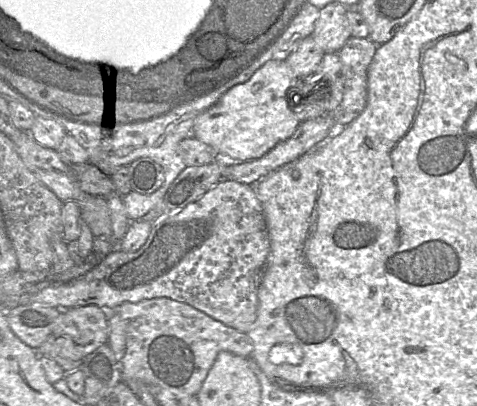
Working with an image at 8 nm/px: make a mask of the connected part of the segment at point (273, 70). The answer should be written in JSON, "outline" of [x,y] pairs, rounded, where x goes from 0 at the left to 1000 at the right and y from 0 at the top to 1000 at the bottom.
{"outline":[[[597,148],[560,153],[520,200],[486,214],[451,259],[413,288],[407,337],[440,357],[455,379],[476,382],[495,397],[514,399],[547,389],[585,350],[610,337],[629,305],[600,241],[602,224],[621,202],[623,192]]]}

